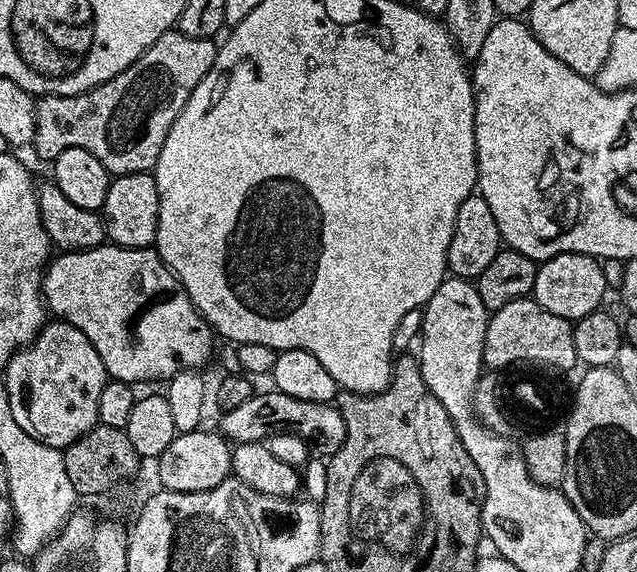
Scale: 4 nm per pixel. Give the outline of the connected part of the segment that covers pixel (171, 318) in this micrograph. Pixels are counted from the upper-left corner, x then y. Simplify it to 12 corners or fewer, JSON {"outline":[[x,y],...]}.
{"outline":[[152,248],[60,252],[44,304],[109,379],[169,380],[214,331]]}

